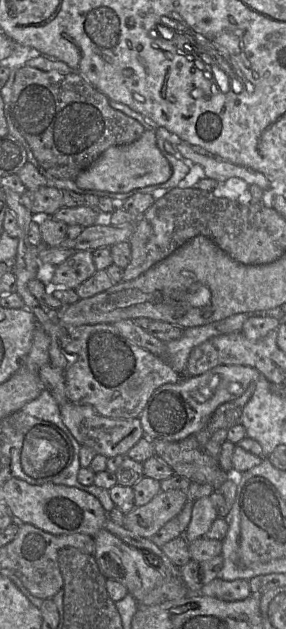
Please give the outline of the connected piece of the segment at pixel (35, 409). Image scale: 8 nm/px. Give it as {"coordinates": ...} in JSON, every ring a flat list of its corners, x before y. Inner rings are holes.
{"coordinates":[[44,388,37,398,28,402,22,408,22,411,38,419,51,422,60,428,68,437,72,448,75,447,77,455,79,455,81,445,76,441,74,436,63,423,60,416,59,404,55,401,49,390]]}

